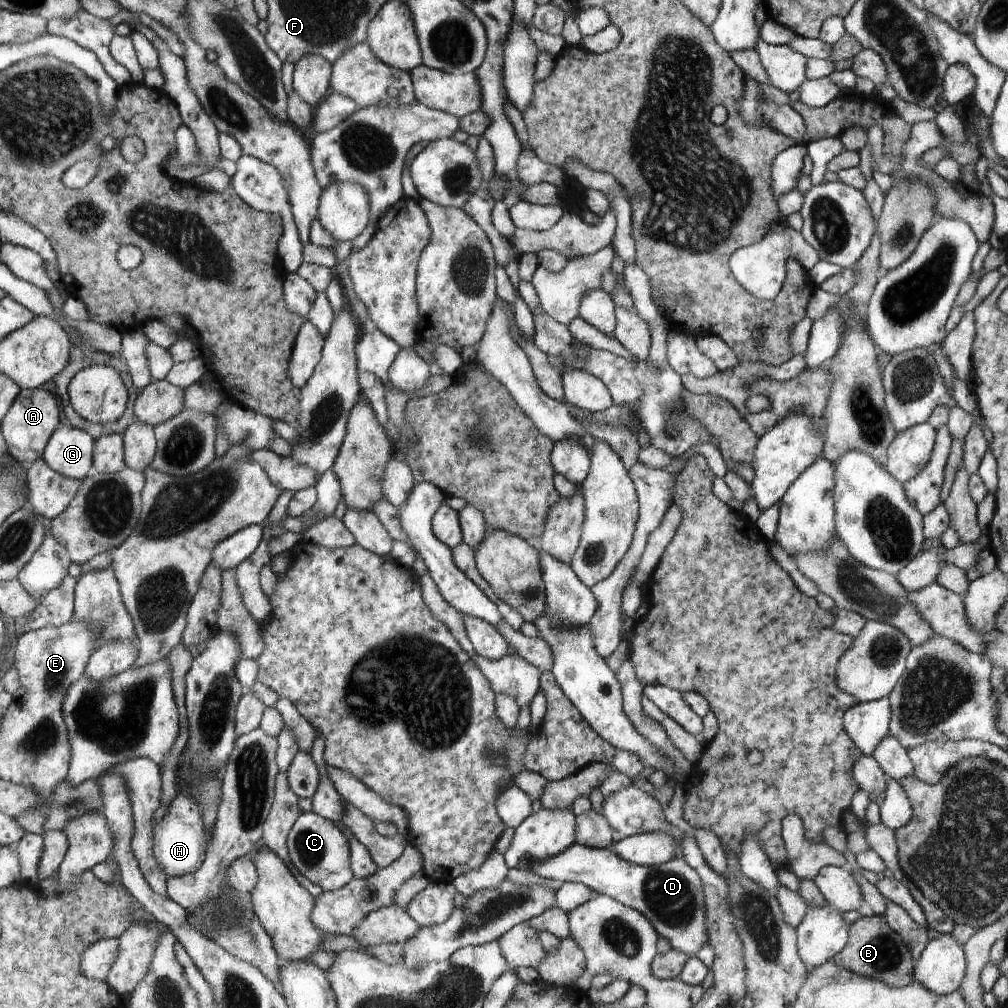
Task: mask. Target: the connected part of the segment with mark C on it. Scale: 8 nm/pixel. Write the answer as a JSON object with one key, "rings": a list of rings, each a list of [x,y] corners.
{"rings":[[[314,811],[300,813],[288,833],[286,848],[292,865],[302,876],[324,891],[341,889],[354,878],[349,864],[350,848],[344,834],[335,823]]]}

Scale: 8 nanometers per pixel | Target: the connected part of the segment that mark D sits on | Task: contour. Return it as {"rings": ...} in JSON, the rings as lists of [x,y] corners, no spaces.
{"rings":[[[574,843],[568,850],[552,856],[548,860],[528,863],[527,870],[541,878],[560,880],[563,883],[581,883],[584,887],[593,890],[598,895],[609,896],[612,900],[637,910],[652,924],[652,928],[656,930],[659,938],[664,938],[666,942],[670,942],[672,950],[682,952],[688,958],[696,958],[696,952],[704,944],[709,943],[706,910],[704,910],[706,896],[704,896],[702,880],[682,858],[674,857],[672,860],[658,866],[634,866],[634,864],[622,860],[620,856],[616,856],[611,848],[596,850],[596,848],[588,848],[588,846],[580,846],[580,844]]]}

